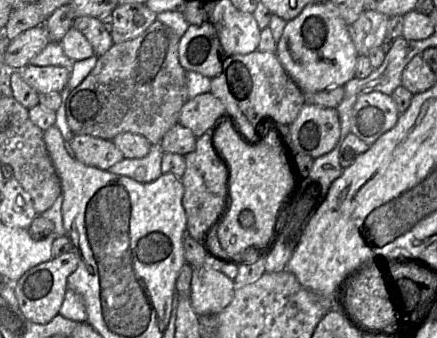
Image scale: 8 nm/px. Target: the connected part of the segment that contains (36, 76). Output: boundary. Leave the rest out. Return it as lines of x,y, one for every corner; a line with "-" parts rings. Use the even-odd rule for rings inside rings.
28,64
21,70
23,80
38,94
60,93
68,83
70,73
61,66
34,66

